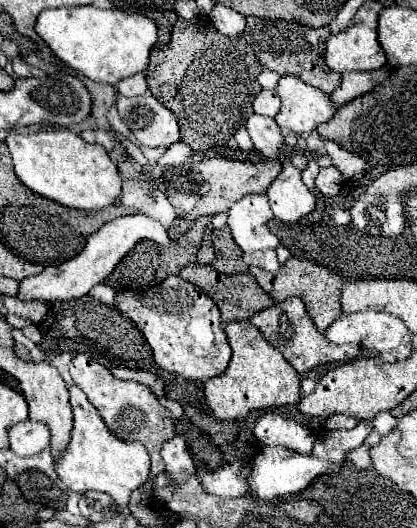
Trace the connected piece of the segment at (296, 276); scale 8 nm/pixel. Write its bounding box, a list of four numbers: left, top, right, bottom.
[252,258,344,334]

